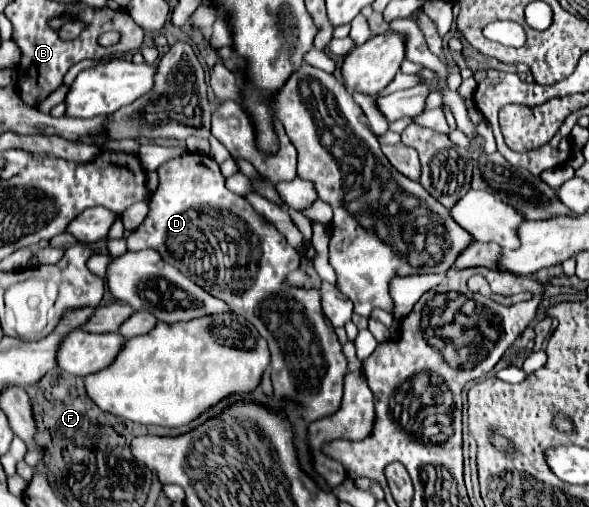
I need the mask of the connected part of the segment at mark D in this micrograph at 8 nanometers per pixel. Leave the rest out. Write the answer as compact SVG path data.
M184 152L182 156L164 162L158 168L160 184L156 194L150 200L150 214L138 228L138 232L126 238L130 252L154 248L168 264L174 264L184 276L194 280L200 288L212 296L224 300L236 314L242 314L254 328L266 338L272 352L270 372L274 394L278 400L296 402L300 408L300 418L310 424L324 416L332 416L342 402L342 384L348 372L348 360L342 352L342 344L336 338L336 332L326 320L320 308L320 292L316 288L302 288L286 284L290 270L300 266L296 250L286 242L286 238L262 218L246 198L232 194L226 188L226 178L220 172L220 166L208 156L198 152Z

